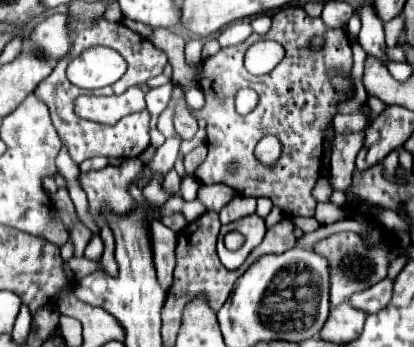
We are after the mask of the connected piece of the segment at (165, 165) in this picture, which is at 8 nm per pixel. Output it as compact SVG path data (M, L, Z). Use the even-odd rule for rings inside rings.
M179 134L167 138L165 144L157 148L155 158L153 158L153 162L149 164L149 168L155 170L155 172L161 172L161 174L167 174L167 172L173 168L173 164L175 164L175 158L177 158L177 154L179 154L181 140L183 140L183 138L181 138Z

